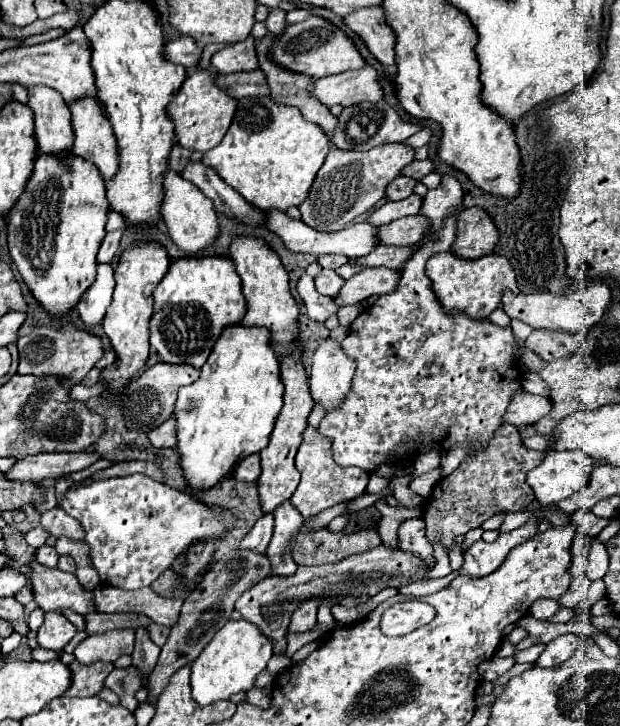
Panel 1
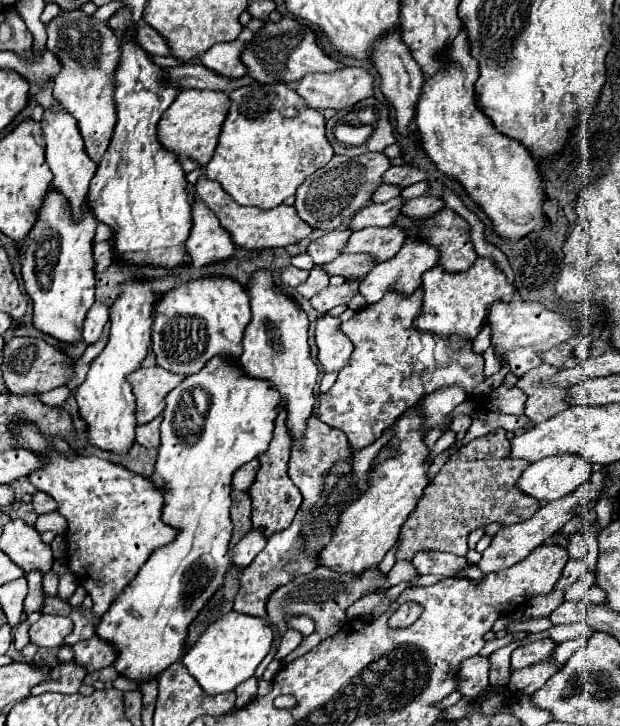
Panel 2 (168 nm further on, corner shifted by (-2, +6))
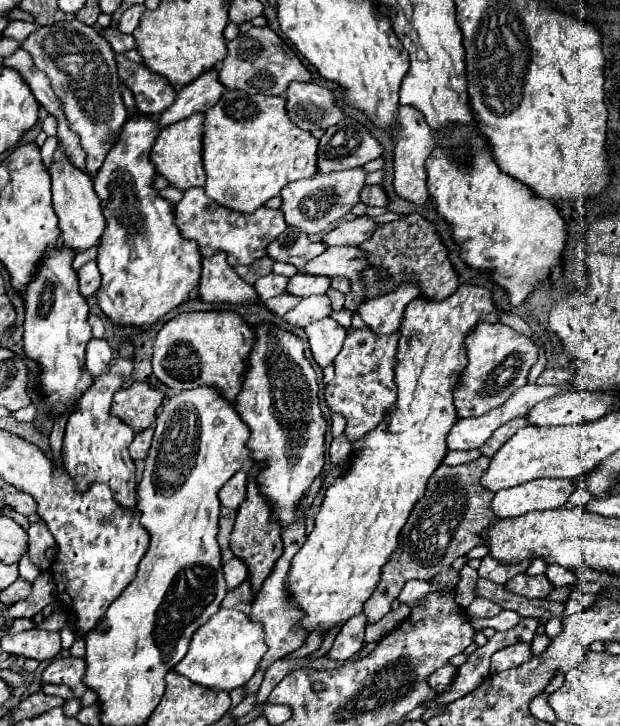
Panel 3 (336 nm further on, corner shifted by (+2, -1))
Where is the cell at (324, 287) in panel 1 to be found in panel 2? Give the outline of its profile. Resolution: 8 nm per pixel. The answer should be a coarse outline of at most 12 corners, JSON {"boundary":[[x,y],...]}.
{"boundary":[[318,267],[310,271],[298,291],[310,299],[328,287],[328,275]]}

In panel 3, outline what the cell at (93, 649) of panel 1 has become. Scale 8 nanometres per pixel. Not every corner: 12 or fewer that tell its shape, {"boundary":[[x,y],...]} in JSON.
{"boundary":[[56,658],[42,682],[66,684],[84,694],[84,658]]}

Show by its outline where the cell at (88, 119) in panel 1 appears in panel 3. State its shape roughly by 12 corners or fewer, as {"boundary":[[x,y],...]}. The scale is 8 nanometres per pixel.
{"boundary":[[64,20],[22,48],[50,78],[94,178],[128,118],[112,46]]}

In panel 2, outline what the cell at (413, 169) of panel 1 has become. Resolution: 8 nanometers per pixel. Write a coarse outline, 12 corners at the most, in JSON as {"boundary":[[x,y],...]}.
{"boundary":[[412,165],[390,167],[382,183],[408,187],[424,181],[426,173]]}

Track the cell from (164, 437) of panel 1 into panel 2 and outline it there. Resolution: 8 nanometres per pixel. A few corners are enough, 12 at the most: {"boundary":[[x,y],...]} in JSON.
{"boundary":[[156,417],[136,427],[136,441],[142,447],[160,447],[160,423]]}

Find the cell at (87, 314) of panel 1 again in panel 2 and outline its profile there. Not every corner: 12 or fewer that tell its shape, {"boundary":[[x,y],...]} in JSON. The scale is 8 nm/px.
{"boundary":[[94,303],[84,321],[82,337],[94,345],[108,321],[106,305]]}

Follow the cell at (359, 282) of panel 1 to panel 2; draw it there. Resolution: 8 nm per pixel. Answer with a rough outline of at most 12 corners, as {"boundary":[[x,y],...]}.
{"boundary":[[358,281],[322,289],[310,299],[320,315],[348,303]]}

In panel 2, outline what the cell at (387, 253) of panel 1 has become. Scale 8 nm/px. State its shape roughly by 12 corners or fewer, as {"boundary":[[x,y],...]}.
{"boundary":[[338,255],[320,265],[328,277],[360,277],[372,269],[364,257]]}

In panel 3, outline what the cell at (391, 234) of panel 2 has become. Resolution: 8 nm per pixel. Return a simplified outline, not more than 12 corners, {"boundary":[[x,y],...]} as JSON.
{"boundary":[[330,246],[302,272],[344,276],[350,308],[366,300],[358,246]]}

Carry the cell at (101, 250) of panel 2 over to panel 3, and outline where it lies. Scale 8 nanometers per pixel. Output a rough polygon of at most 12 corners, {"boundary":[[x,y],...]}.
{"boundary":[[96,260],[78,270],[80,292],[88,298],[100,288]]}

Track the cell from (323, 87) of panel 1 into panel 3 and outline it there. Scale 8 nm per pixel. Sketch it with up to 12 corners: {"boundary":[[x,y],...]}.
{"boundary":[[292,82],[286,110],[302,130],[344,118],[334,88]]}

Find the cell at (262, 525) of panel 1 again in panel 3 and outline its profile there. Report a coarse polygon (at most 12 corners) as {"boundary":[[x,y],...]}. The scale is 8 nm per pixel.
{"boundary":[[232,558],[224,564],[228,588],[240,586],[248,570],[240,560]]}

